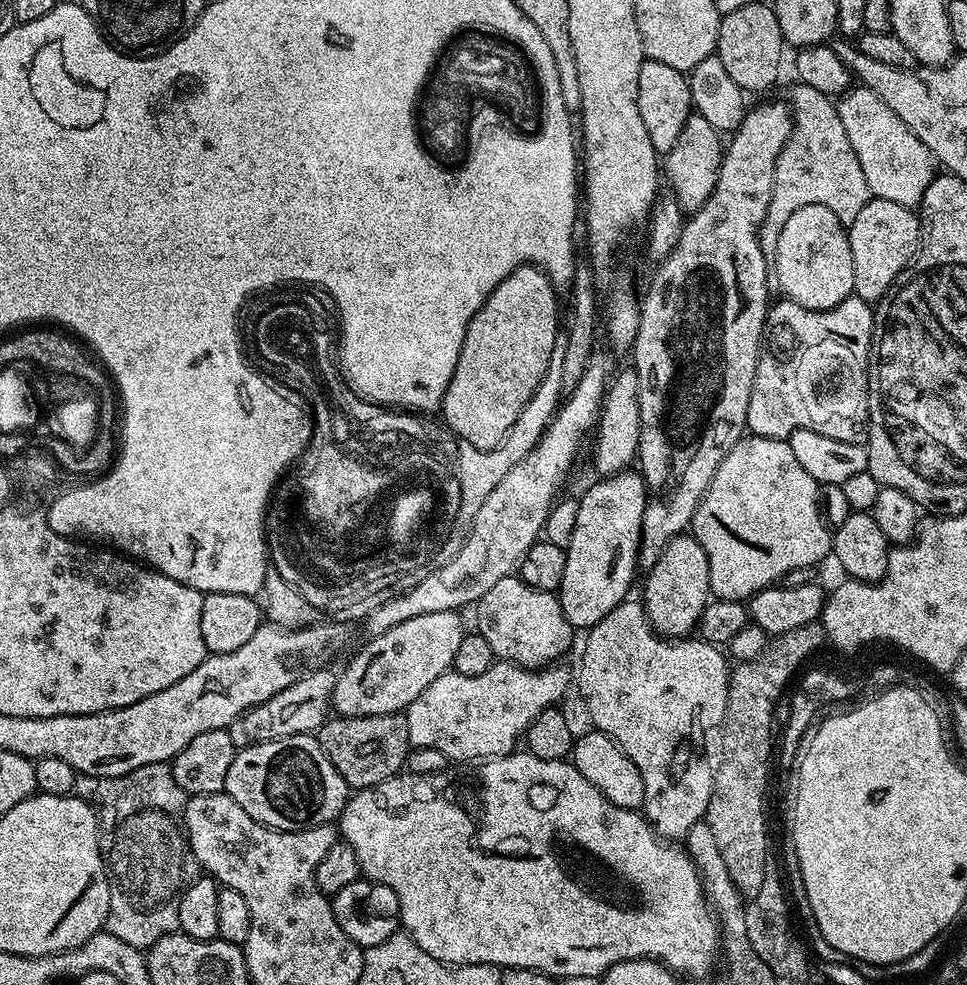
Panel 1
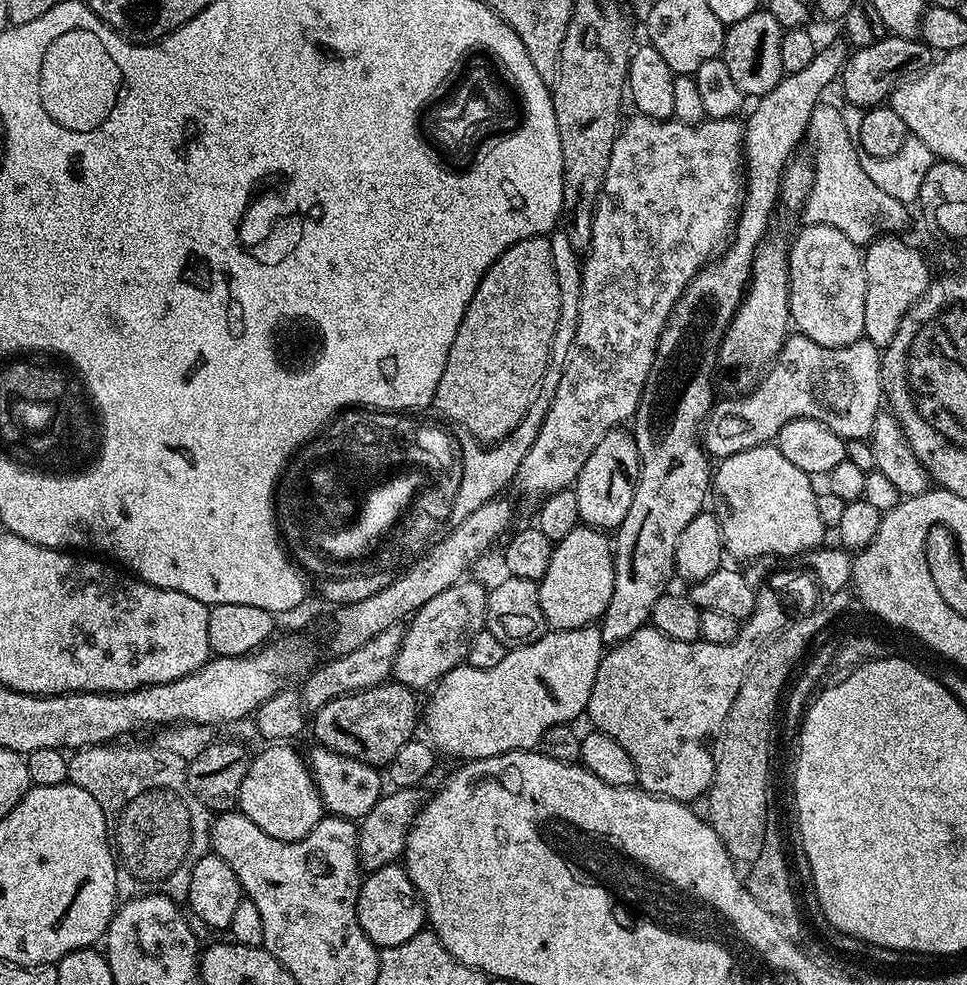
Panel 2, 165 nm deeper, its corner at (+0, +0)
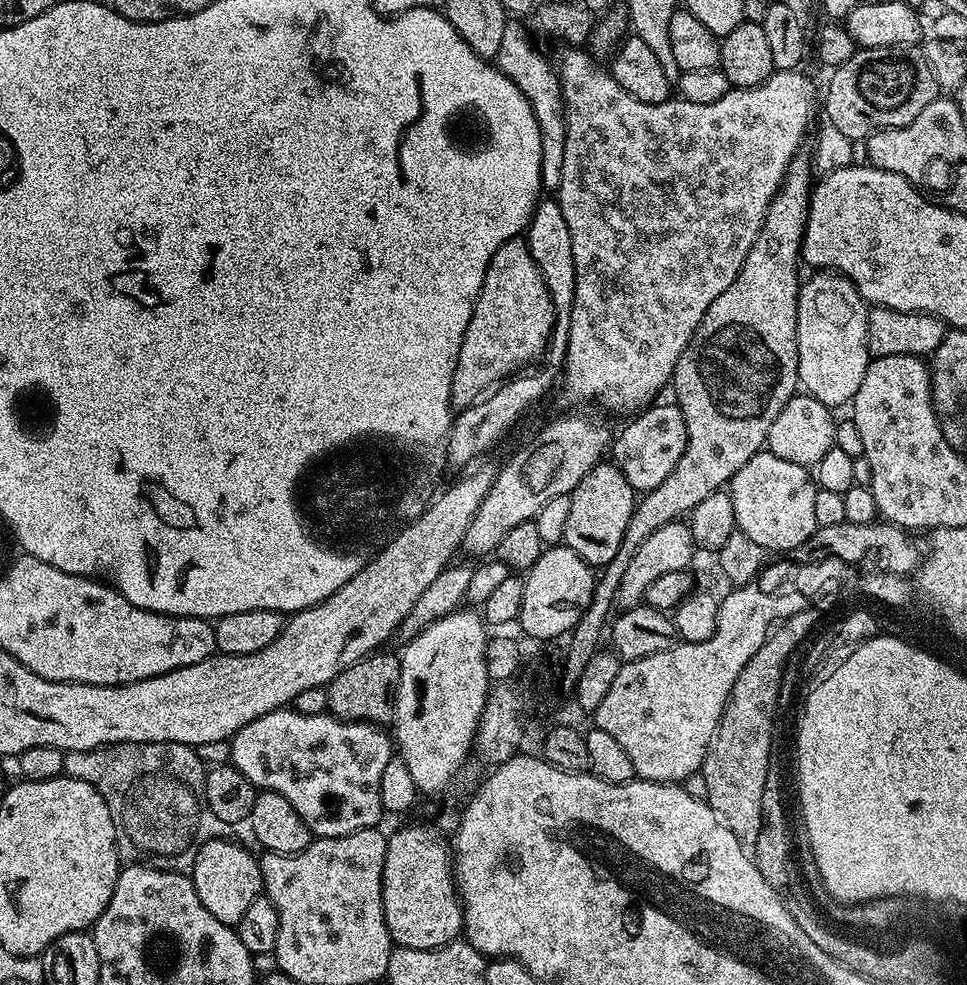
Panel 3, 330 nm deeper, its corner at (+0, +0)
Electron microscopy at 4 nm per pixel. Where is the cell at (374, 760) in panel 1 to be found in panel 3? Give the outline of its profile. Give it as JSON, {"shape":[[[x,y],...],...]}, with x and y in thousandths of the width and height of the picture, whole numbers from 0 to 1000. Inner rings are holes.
{"shape":[[[390,660],[375,666],[337,695],[338,722],[351,731],[376,731],[380,735],[401,737],[410,730],[410,702],[414,691],[414,668],[407,661]]]}

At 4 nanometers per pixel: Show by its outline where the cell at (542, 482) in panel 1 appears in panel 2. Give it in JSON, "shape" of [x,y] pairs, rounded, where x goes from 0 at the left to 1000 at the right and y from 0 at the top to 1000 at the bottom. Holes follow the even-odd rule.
{"shape":[[[654,116],[644,123],[643,129],[637,136],[635,152],[631,152],[631,169],[627,169],[625,194],[616,209],[612,225],[612,245],[602,264],[602,294],[600,295],[600,314],[596,331],[590,338],[592,346],[587,349],[587,366],[579,378],[579,387],[575,390],[575,403],[567,406],[567,419],[563,425],[560,437],[556,437],[556,445],[552,445],[552,453],[540,465],[540,473],[536,473],[536,481],[532,488],[533,494],[542,499],[551,499],[554,506],[573,502],[582,495],[595,492],[602,473],[606,473],[606,465],[614,458],[614,453],[623,449],[623,445],[634,435],[644,431],[644,426],[653,427],[658,421],[658,413],[666,399],[668,384],[672,380],[672,372],[676,372],[678,352],[683,346],[685,335],[695,318],[695,312],[705,303],[709,290],[720,277],[733,267],[754,247],[759,236],[759,228],[767,210],[767,168],[769,166],[769,128],[764,121],[733,122],[731,120],[722,126],[706,126],[698,120],[693,122],[677,122],[671,118]]]}

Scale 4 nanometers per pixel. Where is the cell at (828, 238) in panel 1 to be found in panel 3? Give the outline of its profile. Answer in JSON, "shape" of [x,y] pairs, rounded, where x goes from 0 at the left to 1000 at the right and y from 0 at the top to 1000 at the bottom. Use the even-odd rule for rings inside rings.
{"shape":[[[844,274],[840,281],[827,289],[825,302],[825,323],[823,324],[823,350],[825,351],[826,393],[855,414],[868,415],[868,410],[876,411],[887,400],[891,384],[898,375],[900,358],[898,355],[899,310],[889,302],[885,289],[876,280],[865,274]]]}

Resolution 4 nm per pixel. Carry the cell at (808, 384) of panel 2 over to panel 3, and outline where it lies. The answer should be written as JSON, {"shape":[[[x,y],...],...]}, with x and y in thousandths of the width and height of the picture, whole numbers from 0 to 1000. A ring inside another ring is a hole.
{"shape":[[[675,409],[661,420],[655,421],[654,426],[641,440],[636,440],[631,451],[631,463],[637,475],[643,479],[647,489],[651,489],[655,499],[669,502],[678,496],[701,473],[701,465],[709,457],[709,428],[705,416],[698,409]]]}

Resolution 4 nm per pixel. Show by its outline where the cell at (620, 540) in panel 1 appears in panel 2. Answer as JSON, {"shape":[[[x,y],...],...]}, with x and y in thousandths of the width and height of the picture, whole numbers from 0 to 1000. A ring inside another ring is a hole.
{"shape":[[[601,534],[589,538],[585,546],[574,549],[569,566],[569,576],[565,583],[556,590],[558,595],[558,614],[560,623],[567,628],[572,639],[604,638],[608,634],[616,634],[624,626],[627,615],[631,615],[631,603],[635,603],[635,552],[629,548],[619,536]]]}

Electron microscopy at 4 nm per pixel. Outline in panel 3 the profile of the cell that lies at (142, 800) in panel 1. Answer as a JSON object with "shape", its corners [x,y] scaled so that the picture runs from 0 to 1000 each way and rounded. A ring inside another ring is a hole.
{"shape":[[[143,753],[142,755],[110,755],[105,759],[94,759],[93,761],[85,761],[84,763],[67,763],[66,765],[66,787],[75,788],[79,792],[89,794],[93,798],[97,798],[101,802],[101,806],[105,806],[105,810],[110,814],[110,818],[114,822],[116,828],[126,828],[132,845],[137,847],[137,865],[126,865],[127,872],[132,875],[141,875],[151,877],[155,881],[166,881],[173,885],[193,886],[201,879],[201,871],[205,871],[205,863],[209,863],[209,859],[213,859],[213,855],[218,853],[226,853],[236,851],[241,848],[241,838],[230,835],[230,830],[225,830],[225,826],[221,826],[221,822],[217,822],[215,811],[213,810],[213,798],[211,797],[211,789],[213,787],[213,776],[207,773],[207,768],[202,758],[198,755],[185,755],[184,753]]]}

